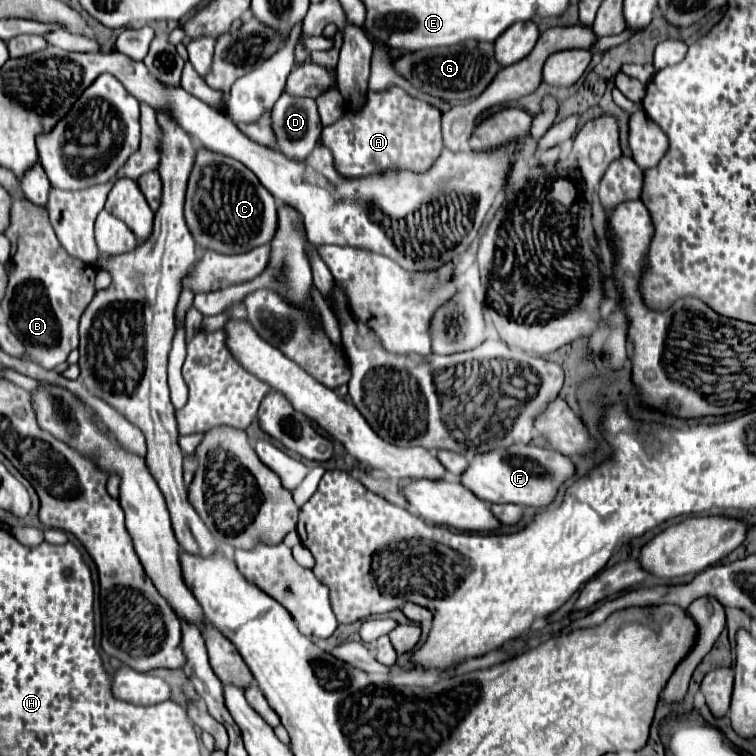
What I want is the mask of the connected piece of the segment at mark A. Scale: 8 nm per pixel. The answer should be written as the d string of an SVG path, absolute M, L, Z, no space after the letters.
M389 88L385 92L369 92L367 102L351 112L345 112L337 120L337 124L331 124L323 128L321 136L323 144L333 152L337 172L341 176L349 178L361 178L373 172L381 172L387 168L409 168L415 172L425 172L441 154L443 150L443 138L441 138L441 112L417 98L411 98L401 88Z

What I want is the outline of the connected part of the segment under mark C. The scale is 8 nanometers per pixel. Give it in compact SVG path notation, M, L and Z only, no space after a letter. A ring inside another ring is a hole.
M197 148L185 198L185 222L203 250L249 252L257 244L269 244L273 232L277 232L277 204L257 176L241 162Z

